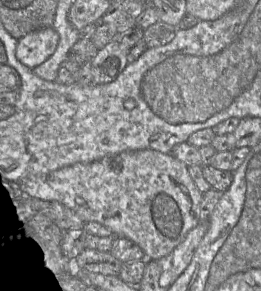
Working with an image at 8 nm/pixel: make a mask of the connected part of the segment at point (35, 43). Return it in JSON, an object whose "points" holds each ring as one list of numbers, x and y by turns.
{"points":[[53,27,31,32,18,40,17,59,29,69,46,61,56,50,59,35]]}

